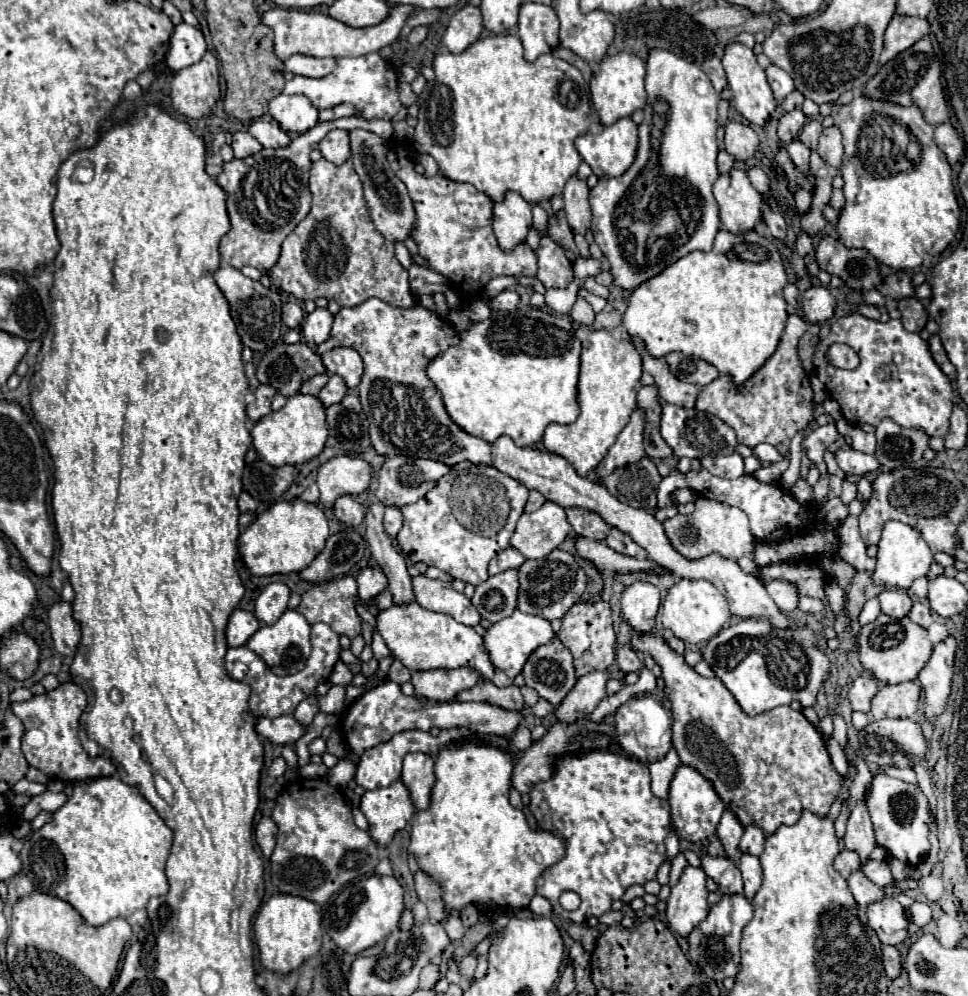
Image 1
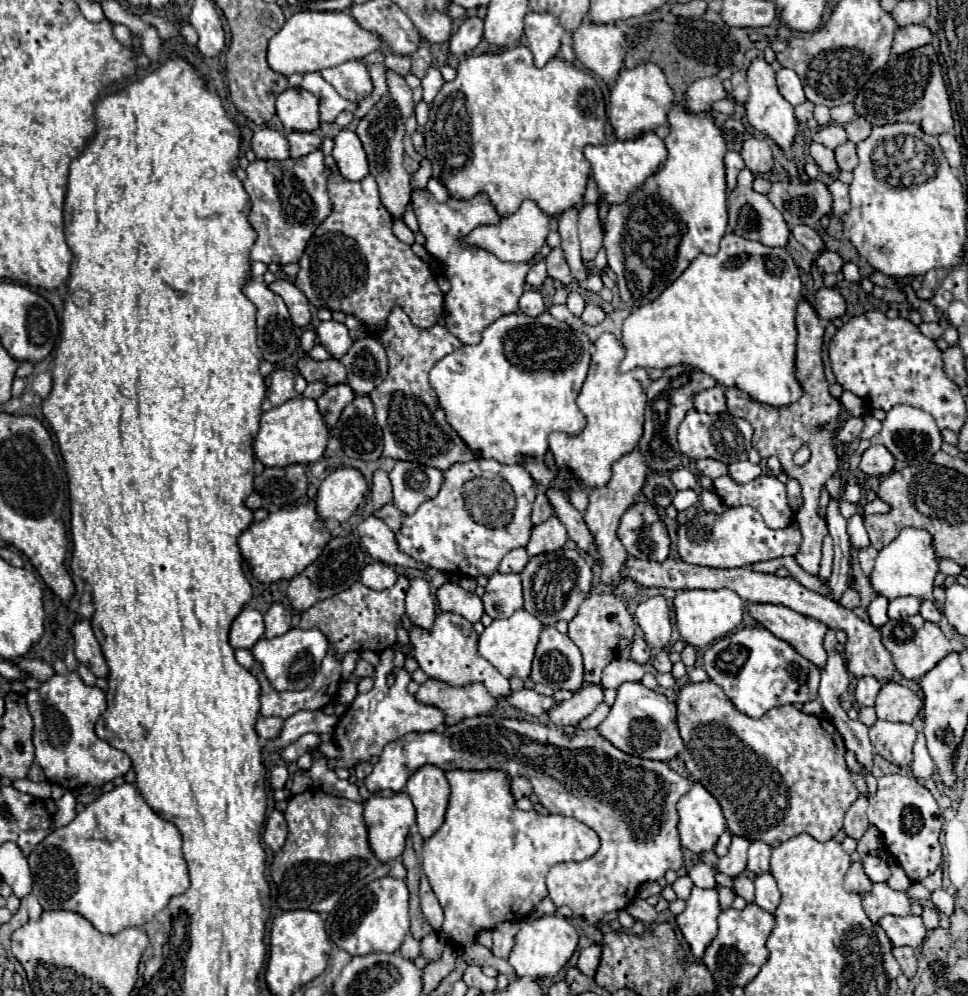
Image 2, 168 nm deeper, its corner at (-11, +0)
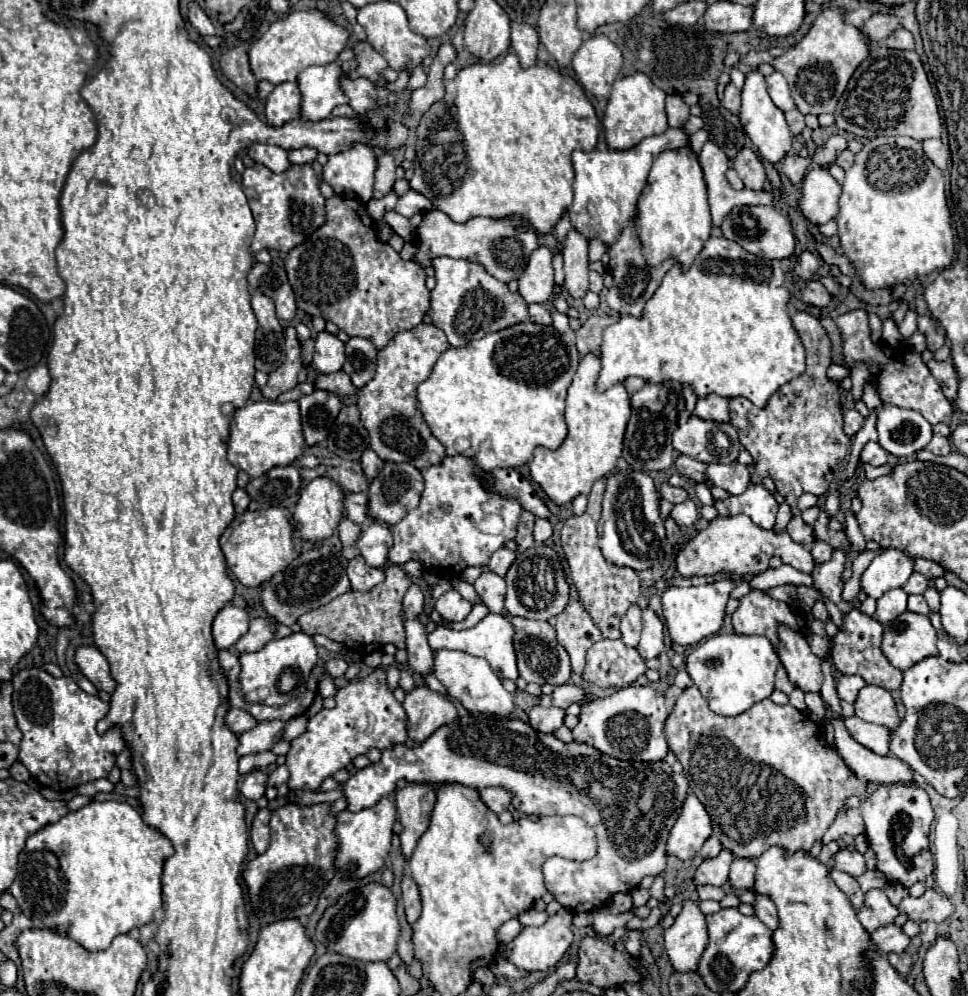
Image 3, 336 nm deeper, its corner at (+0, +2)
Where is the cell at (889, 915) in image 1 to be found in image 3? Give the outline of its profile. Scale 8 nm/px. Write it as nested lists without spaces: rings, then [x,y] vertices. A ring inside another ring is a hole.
[[[894,923],[878,927],[870,937],[872,937],[874,945],[878,947],[878,951],[884,953],[884,955],[902,953],[910,943],[910,937],[902,931],[902,927],[894,925]]]

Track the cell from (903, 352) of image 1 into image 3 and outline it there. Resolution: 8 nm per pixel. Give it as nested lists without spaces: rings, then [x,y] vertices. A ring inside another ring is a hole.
[[[850,311],[836,319],[836,325],[840,329],[842,339],[842,355],[846,369],[852,371],[856,363],[866,363],[872,375],[872,381],[878,387],[882,403],[890,403],[896,407],[906,407],[920,411],[924,419],[932,425],[946,423],[950,425],[952,419],[952,403],[944,397],[940,383],[932,377],[928,365],[922,361],[922,355],[910,347],[890,347],[886,343],[872,341],[872,331],[868,325],[868,313],[866,311]]]

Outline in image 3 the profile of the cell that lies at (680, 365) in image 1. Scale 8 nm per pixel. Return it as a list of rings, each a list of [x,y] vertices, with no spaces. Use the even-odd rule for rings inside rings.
[[[664,381],[664,383],[646,383],[640,391],[636,391],[632,395],[632,417],[628,421],[628,429],[624,435],[624,453],[622,457],[626,459],[626,463],[636,469],[636,471],[666,471],[674,459],[674,447],[672,447],[672,433],[674,429],[684,421],[684,417],[690,417],[696,405],[696,395],[692,391],[690,385],[678,383],[678,381]]]

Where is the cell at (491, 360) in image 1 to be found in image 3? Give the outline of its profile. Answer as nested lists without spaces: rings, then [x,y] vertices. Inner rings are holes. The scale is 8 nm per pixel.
[[[524,321],[486,333],[482,339],[468,341],[464,347],[450,347],[440,355],[430,377],[418,385],[422,415],[434,437],[446,447],[448,455],[466,455],[474,459],[482,471],[526,465],[538,445],[558,449],[566,439],[564,399],[576,373],[578,359],[578,349],[572,343],[566,343],[566,339],[550,325]]]

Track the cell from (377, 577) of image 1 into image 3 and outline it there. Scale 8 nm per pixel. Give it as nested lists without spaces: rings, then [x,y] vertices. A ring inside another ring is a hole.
[[[360,555],[348,563],[348,577],[354,591],[368,591],[384,581],[384,569],[370,567]]]

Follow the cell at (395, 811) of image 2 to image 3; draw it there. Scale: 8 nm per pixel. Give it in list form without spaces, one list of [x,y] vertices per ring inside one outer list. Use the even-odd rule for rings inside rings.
[[[382,797],[374,807],[362,809],[362,811],[342,811],[336,815],[338,825],[336,825],[336,835],[340,839],[338,855],[336,855],[336,867],[340,873],[344,873],[350,879],[362,879],[374,871],[378,871],[390,851],[390,841],[392,841],[392,825],[396,823],[396,805],[388,799]]]

